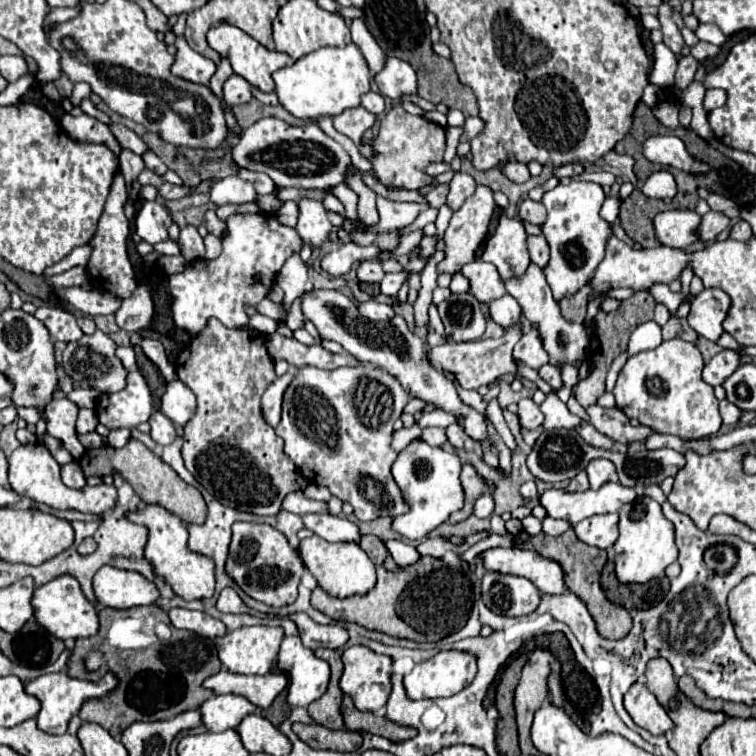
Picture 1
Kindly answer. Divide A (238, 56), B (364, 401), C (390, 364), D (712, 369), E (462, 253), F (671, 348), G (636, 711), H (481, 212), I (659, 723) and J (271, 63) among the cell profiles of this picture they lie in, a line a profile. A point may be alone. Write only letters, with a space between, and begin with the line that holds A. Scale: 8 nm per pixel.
A J
B
C
D
E H
F
G I

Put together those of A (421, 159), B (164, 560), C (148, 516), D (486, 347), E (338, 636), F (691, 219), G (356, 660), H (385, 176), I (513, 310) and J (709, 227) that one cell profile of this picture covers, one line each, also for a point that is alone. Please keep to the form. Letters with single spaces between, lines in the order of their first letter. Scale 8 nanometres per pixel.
A H
B C
D
E
F
G
I
J

